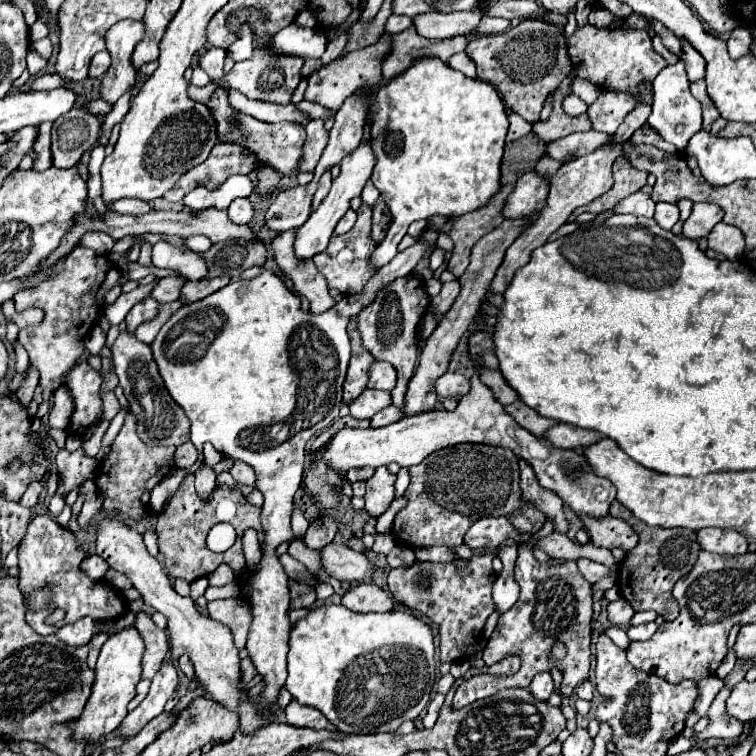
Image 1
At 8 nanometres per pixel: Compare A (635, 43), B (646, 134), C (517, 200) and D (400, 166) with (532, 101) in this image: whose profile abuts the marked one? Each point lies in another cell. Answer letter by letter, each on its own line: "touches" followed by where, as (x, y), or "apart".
A: touches (567, 53)
B: apart
C: apart
D: touches (496, 91)

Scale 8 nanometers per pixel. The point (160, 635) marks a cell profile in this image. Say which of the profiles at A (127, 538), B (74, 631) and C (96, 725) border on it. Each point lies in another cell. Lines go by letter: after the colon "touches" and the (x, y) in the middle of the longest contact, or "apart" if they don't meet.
A: touches (169, 641)
B: apart
C: touches (144, 649)

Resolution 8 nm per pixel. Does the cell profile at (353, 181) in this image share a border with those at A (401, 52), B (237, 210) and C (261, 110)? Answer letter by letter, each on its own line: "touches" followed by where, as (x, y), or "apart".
A: apart
B: apart
C: apart

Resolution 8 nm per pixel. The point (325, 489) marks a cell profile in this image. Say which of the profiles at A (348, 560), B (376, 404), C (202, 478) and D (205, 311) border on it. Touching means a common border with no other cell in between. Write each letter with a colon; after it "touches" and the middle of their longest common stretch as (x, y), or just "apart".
A: apart
B: touches (359, 418)
C: apart
D: touches (326, 428)

